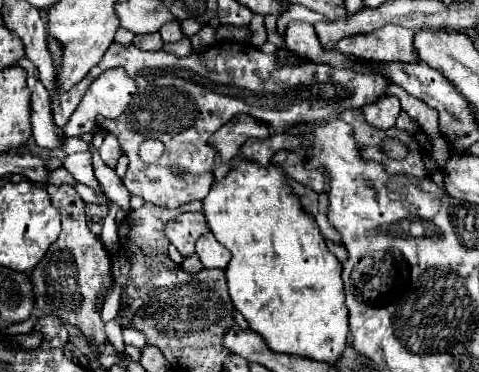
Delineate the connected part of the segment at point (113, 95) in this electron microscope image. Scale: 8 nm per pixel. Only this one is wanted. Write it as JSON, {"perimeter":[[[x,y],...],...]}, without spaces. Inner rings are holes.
{"perimeter":[[[123,68],[103,72],[85,92],[81,104],[63,128],[63,134],[81,136],[81,128],[87,128],[87,122],[93,122],[99,114],[105,118],[119,118],[129,108],[129,102],[135,94],[137,84],[123,72]]]}

